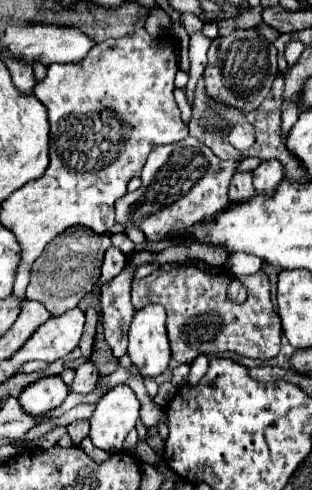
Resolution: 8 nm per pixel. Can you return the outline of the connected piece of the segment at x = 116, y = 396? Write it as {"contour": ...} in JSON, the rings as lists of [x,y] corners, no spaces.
{"contour":[[[127,384],[115,386],[97,402],[93,416],[89,418],[91,442],[111,454],[119,452],[127,434],[135,428],[139,406],[135,392]]]}

